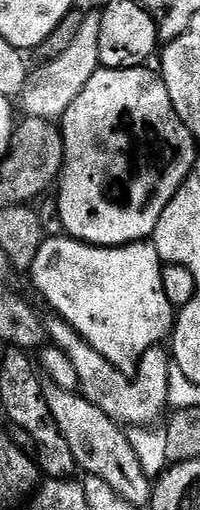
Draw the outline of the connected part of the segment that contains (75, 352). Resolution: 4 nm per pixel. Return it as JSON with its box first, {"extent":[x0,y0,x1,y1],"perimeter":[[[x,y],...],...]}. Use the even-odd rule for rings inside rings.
{"extent":[46,318,173,425],"perimeter":[[[49,318],[46,323],[46,335],[51,346],[62,349],[66,357],[70,357],[74,370],[78,372],[79,394],[83,395],[86,401],[98,405],[102,413],[106,413],[117,423],[144,425],[152,421],[155,415],[165,414],[164,407],[169,406],[168,386],[173,364],[170,362],[169,352],[163,346],[148,350],[141,359],[138,370],[129,377],[114,365],[110,365],[110,361],[106,361],[106,357],[102,357],[98,349],[91,347],[65,319]]]}

